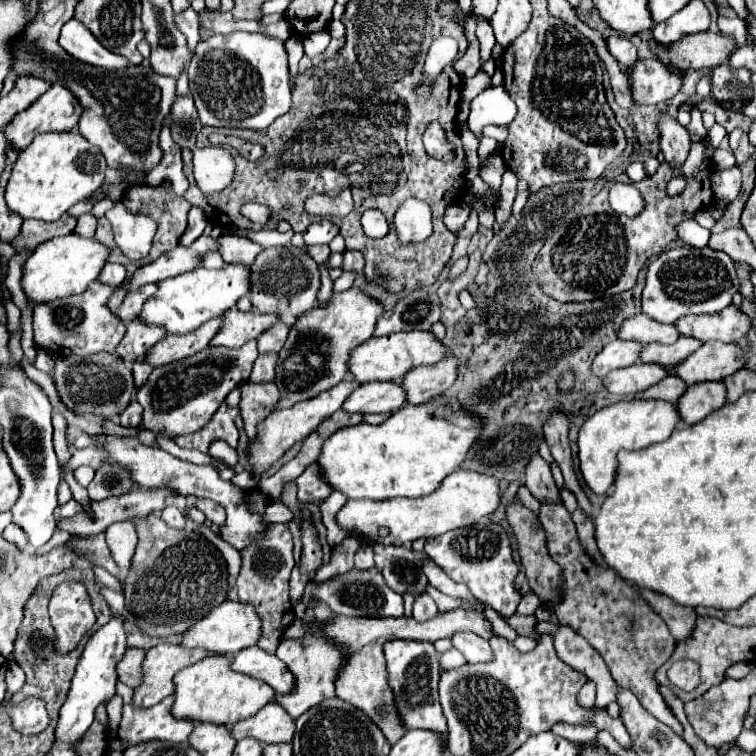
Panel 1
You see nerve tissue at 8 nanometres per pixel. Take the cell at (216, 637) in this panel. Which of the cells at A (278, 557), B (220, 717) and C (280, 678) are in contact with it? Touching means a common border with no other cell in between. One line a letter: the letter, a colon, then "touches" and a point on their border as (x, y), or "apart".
A: touches (257, 616)
B: touches (220, 653)
C: touches (244, 648)

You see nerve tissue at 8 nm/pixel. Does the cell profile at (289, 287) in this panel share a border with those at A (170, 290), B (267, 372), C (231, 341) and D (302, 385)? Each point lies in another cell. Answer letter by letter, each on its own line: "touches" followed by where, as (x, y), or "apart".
A: touches (250, 280)
B: apart
C: touches (266, 312)
D: touches (306, 310)

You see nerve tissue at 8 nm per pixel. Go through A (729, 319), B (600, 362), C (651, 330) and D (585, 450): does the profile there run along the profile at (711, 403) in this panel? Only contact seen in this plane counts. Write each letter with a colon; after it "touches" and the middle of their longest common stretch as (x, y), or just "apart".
A: apart
B: apart
C: apart
D: touches (679, 412)

